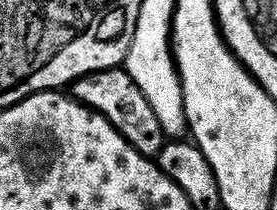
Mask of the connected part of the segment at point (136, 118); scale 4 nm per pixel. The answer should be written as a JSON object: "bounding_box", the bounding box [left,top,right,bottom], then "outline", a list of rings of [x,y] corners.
{"bounding_box":[70,67,154,157],"outline":[[[123,67],[107,68],[101,72],[91,72],[89,76],[83,76],[77,80],[73,80],[70,85],[70,92],[80,103],[85,104],[87,108],[92,108],[98,114],[102,114],[109,122],[110,126],[114,126],[114,130],[118,130],[118,134],[122,134],[122,138],[126,138],[126,142],[130,142],[138,149],[142,155],[151,157],[154,152],[154,144],[152,148],[152,128],[154,132],[154,117],[150,102],[146,102],[146,94],[142,94],[140,87],[130,78],[130,74]]]}

